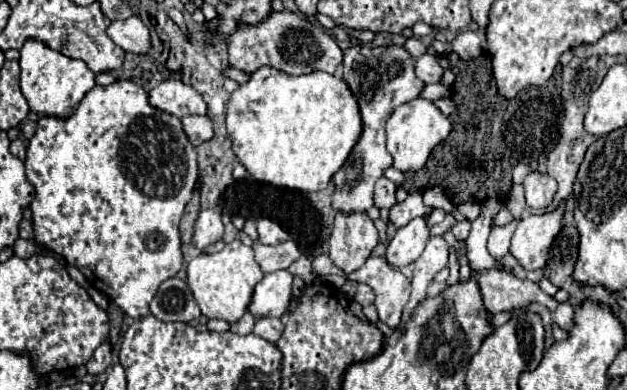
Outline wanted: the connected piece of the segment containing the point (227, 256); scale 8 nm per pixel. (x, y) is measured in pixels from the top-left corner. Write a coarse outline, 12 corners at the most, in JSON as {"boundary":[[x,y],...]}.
{"boundary":[[239,239],[189,261],[187,283],[209,319],[235,323],[263,279]]}

